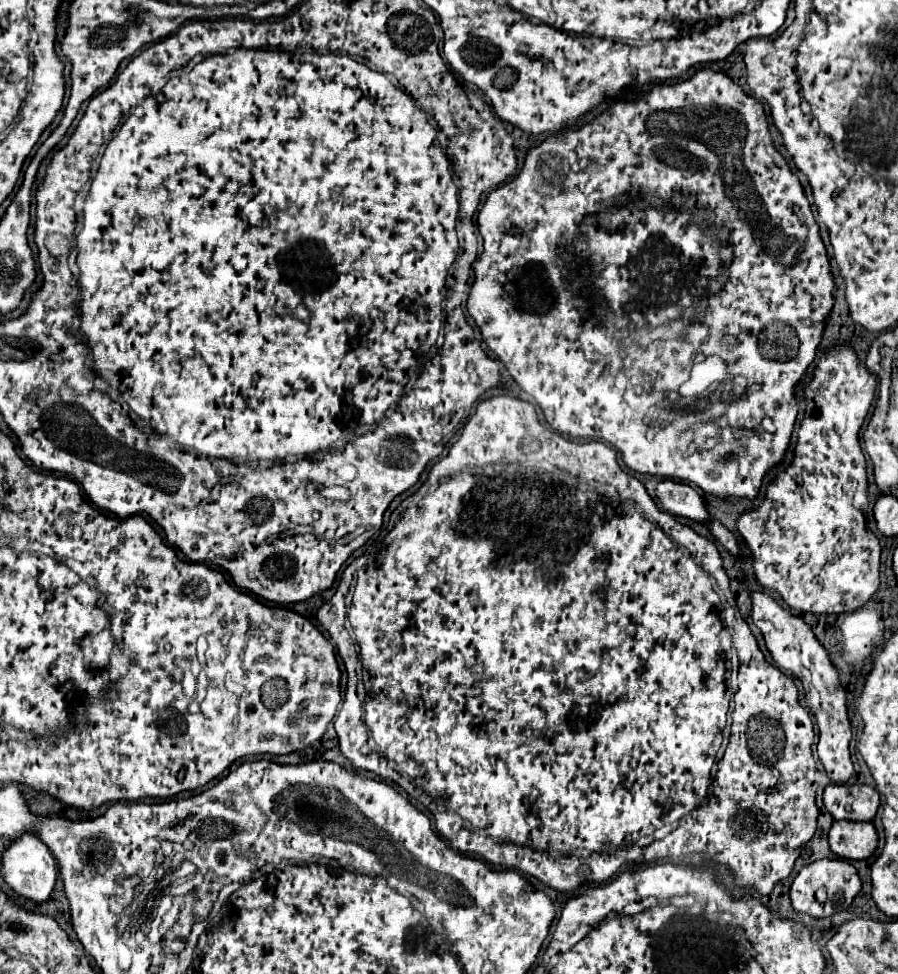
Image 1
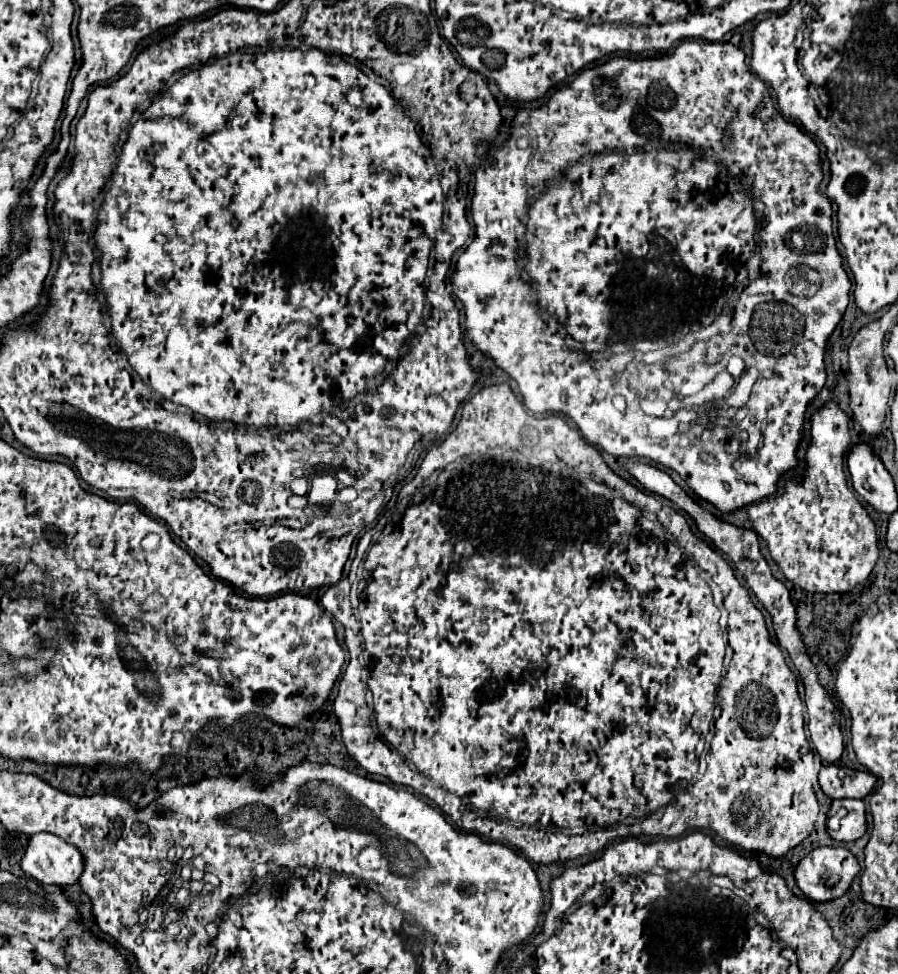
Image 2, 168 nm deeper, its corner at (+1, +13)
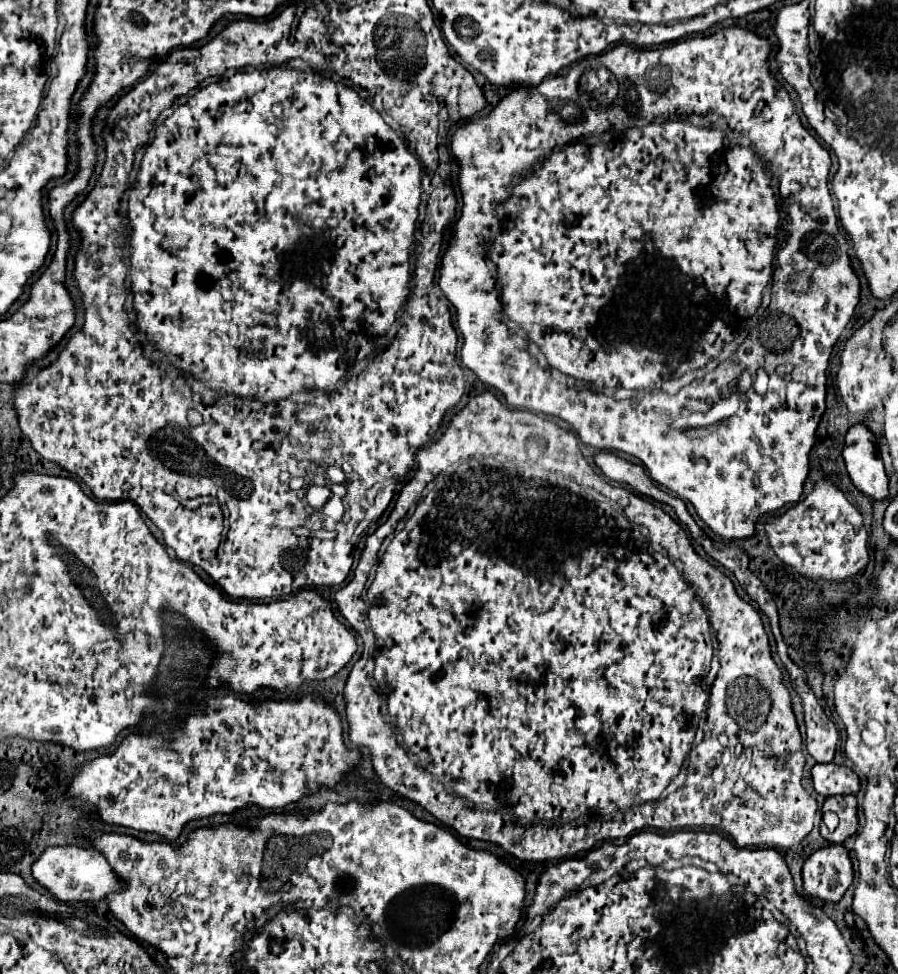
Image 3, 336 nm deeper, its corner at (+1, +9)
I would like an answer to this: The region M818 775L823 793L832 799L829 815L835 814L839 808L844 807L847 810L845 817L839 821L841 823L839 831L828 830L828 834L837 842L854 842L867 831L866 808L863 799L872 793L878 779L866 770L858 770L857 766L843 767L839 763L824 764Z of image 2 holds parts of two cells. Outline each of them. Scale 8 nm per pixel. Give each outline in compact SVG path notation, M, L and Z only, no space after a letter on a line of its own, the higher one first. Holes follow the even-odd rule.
M824 764L819 771L818 781L821 789L832 800L863 800L872 793L878 779L857 766L843 767L841 764Z
M832 800L830 806L829 815L835 814L839 808L844 807L847 810L845 817L839 821L839 823L841 823L839 831L828 830L828 834L835 839L835 841L854 842L867 831L867 821L865 819L866 808L863 800Z

